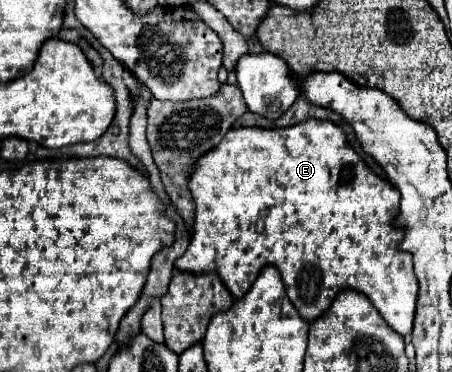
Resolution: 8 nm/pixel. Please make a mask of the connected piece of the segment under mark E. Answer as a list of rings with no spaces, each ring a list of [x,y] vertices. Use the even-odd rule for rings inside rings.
[[[304,120],[304,122],[288,126],[288,128],[260,128],[260,126],[230,128],[230,132],[226,132],[226,136],[218,144],[218,148],[212,148],[210,152],[206,152],[206,156],[200,156],[196,160],[196,164],[188,176],[188,190],[190,190],[192,200],[196,204],[196,212],[194,212],[194,228],[192,228],[190,246],[184,252],[184,256],[176,260],[178,270],[184,270],[184,272],[212,272],[214,270],[220,274],[220,278],[224,280],[224,284],[232,292],[232,296],[242,298],[250,290],[252,282],[256,280],[258,272],[264,266],[276,266],[282,274],[290,302],[294,304],[294,308],[298,308],[300,316],[308,322],[322,316],[322,312],[328,310],[328,306],[332,304],[332,300],[336,298],[336,294],[340,290],[352,288],[352,290],[368,296],[368,300],[374,304],[374,308],[382,314],[382,318],[386,320],[386,324],[392,330],[396,330],[402,336],[412,332],[418,282],[416,282],[416,276],[412,270],[412,256],[398,248],[398,244],[404,236],[404,228],[394,226],[394,218],[398,214],[398,204],[400,204],[398,188],[394,188],[394,184],[390,184],[390,180],[376,176],[364,164],[364,160],[348,146],[344,132],[336,124],[332,124],[328,120]]]

